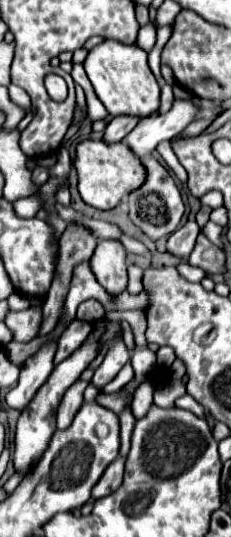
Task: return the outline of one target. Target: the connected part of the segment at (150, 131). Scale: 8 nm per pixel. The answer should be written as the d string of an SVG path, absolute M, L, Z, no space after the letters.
M175 98L169 112L149 116L147 122L139 122L137 128L131 134L127 134L125 142L139 158L147 158L153 154L159 142L171 140L177 134L181 134L181 130L185 130L197 118L199 112L199 106L195 106L191 100Z

